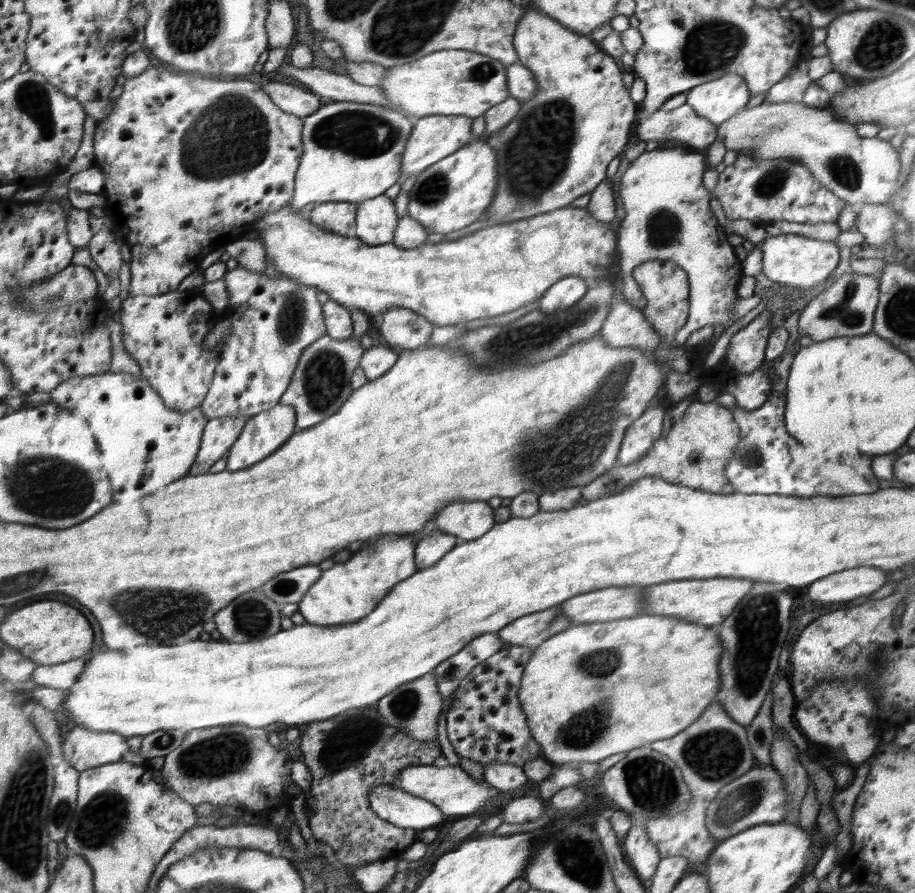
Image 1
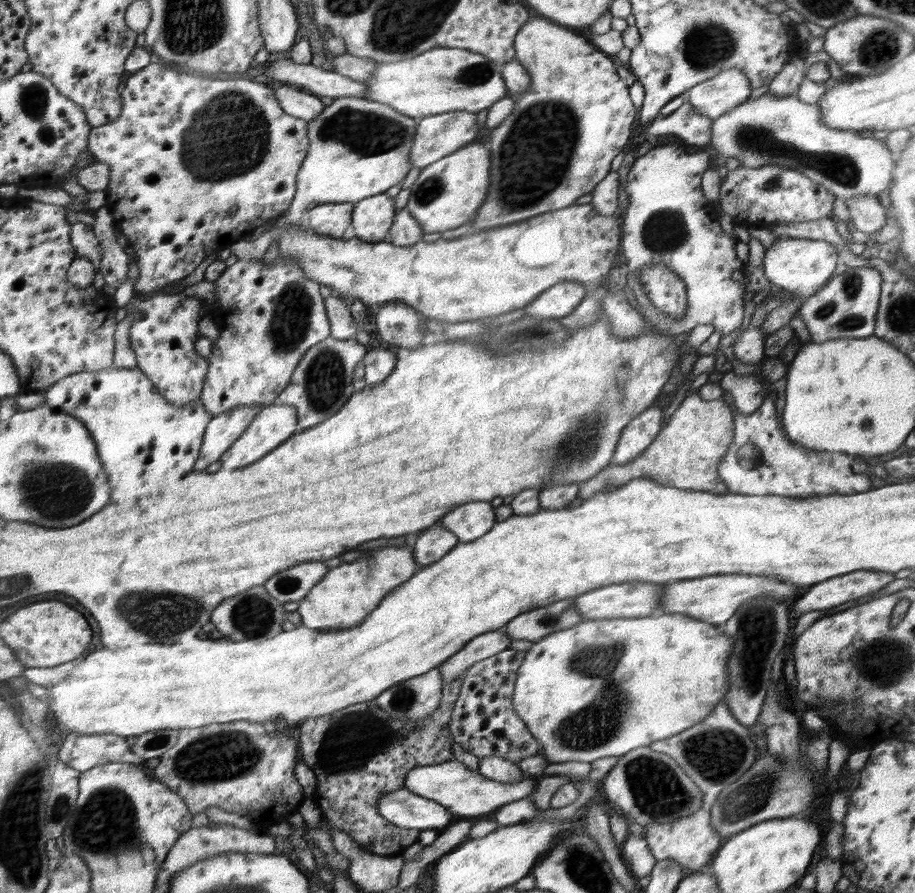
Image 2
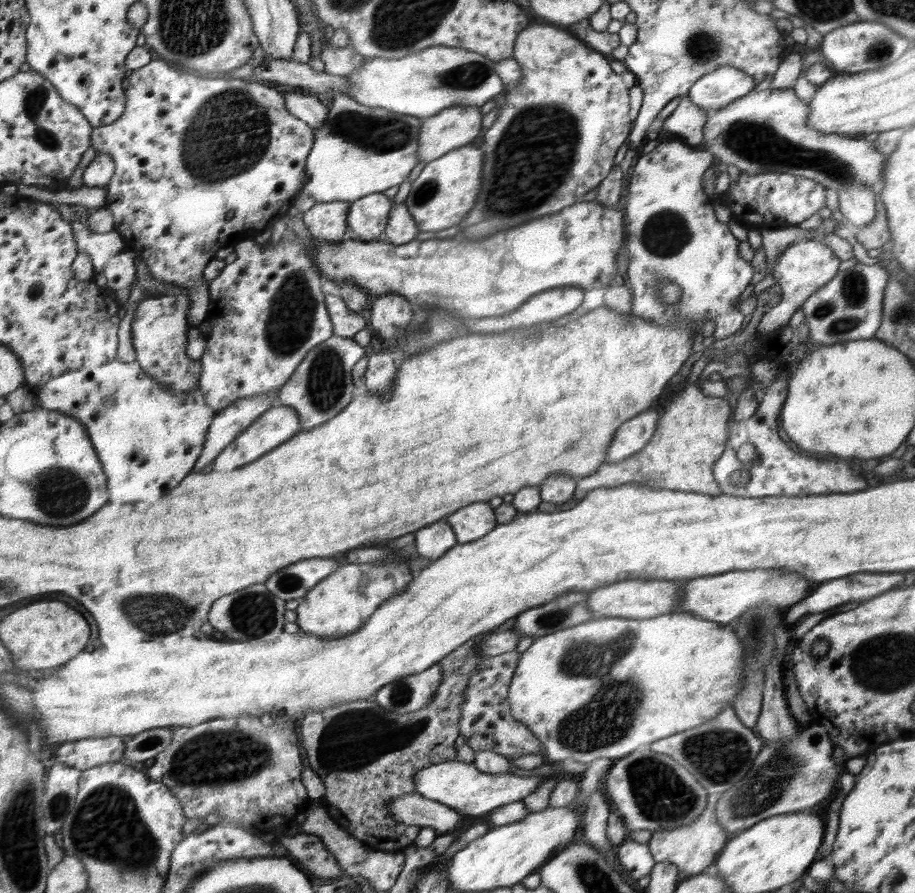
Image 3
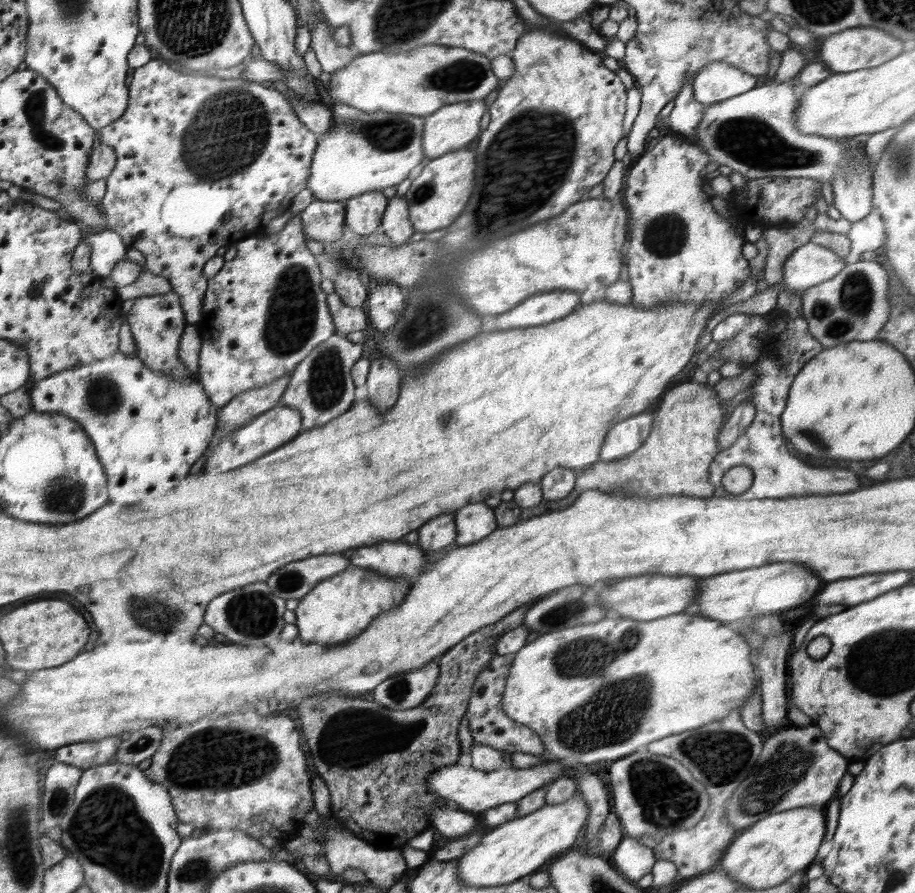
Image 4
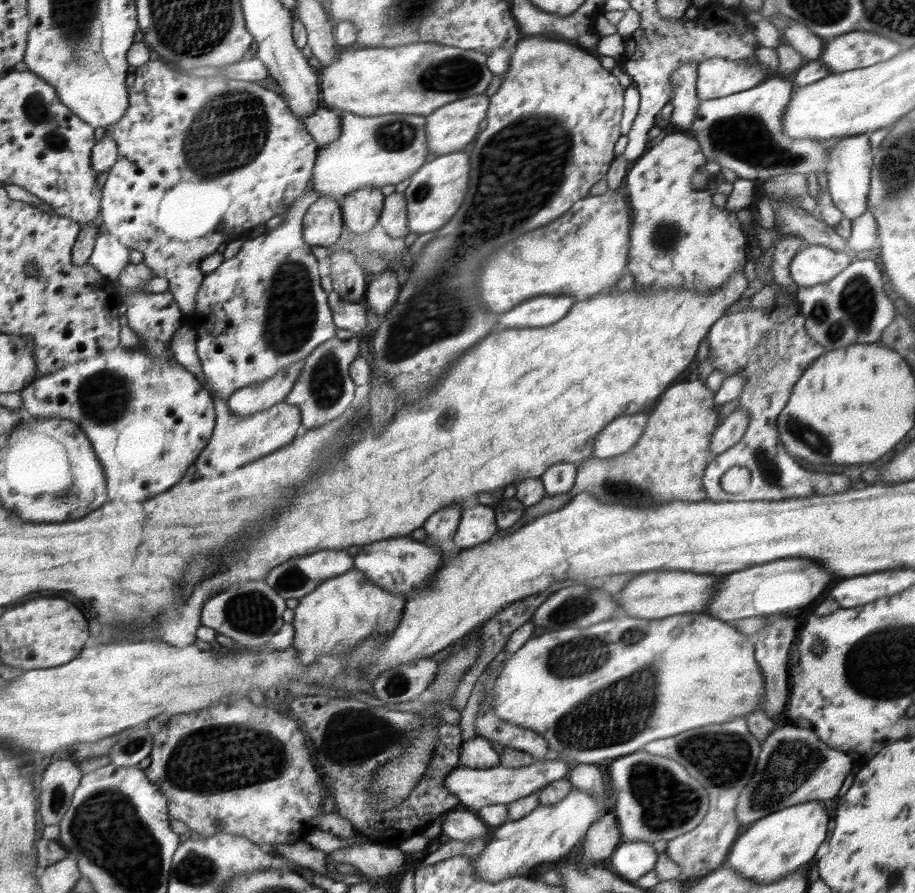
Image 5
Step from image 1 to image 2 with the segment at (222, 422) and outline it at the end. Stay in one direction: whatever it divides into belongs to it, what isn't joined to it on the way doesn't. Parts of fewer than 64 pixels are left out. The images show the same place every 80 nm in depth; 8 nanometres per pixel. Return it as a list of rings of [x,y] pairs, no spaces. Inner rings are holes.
[[[248,404],[212,418],[211,422],[207,424],[202,450],[200,450],[199,460],[194,470],[196,472],[206,471],[210,464],[219,460],[222,453],[226,452],[226,449],[240,438],[262,408],[264,406],[261,404]]]

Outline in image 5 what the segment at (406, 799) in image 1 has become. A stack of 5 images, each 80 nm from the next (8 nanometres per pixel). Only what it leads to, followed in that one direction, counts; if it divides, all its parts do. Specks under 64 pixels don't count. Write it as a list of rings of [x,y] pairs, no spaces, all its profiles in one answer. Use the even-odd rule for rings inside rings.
[[[462,808],[453,809],[442,818],[442,836],[447,840],[457,840],[469,844],[478,838],[486,838],[490,826],[478,818],[475,812],[462,812]]]

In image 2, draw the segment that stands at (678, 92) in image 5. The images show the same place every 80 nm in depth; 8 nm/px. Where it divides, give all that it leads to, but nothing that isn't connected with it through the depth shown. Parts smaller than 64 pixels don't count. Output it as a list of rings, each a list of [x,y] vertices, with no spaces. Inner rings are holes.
[[[683,102],[680,108],[677,108],[672,114],[668,116],[656,116],[654,120],[649,124],[648,137],[650,140],[656,139],[659,135],[674,134],[678,136],[679,140],[682,140],[686,145],[692,146],[705,146],[711,144],[711,128],[712,119],[698,114],[694,107],[688,102]]]

